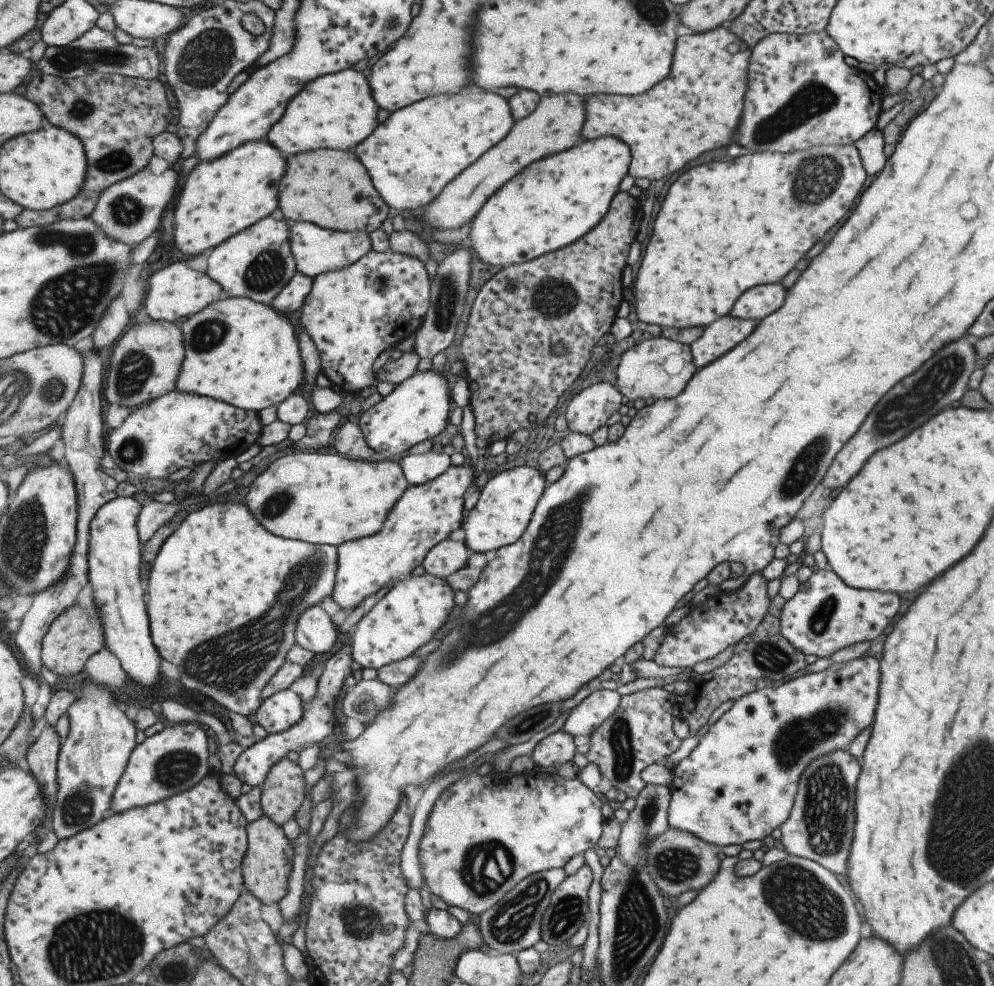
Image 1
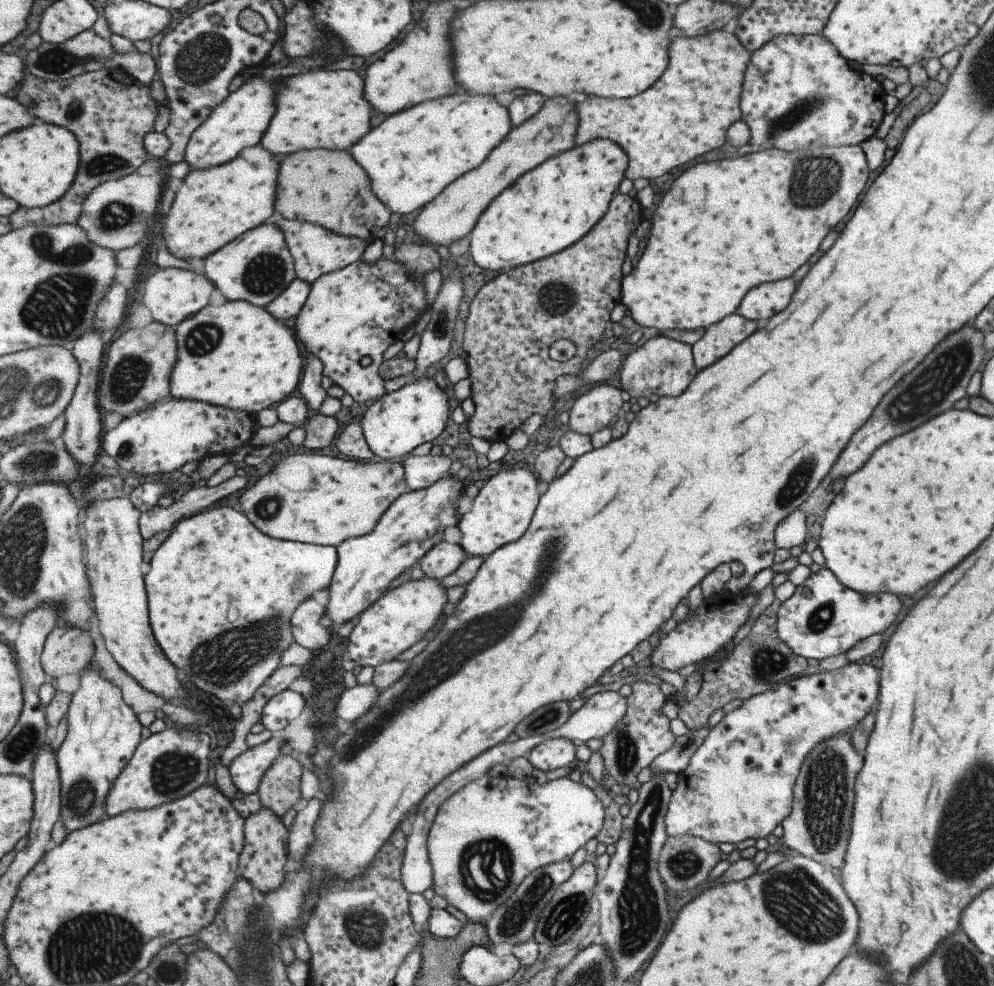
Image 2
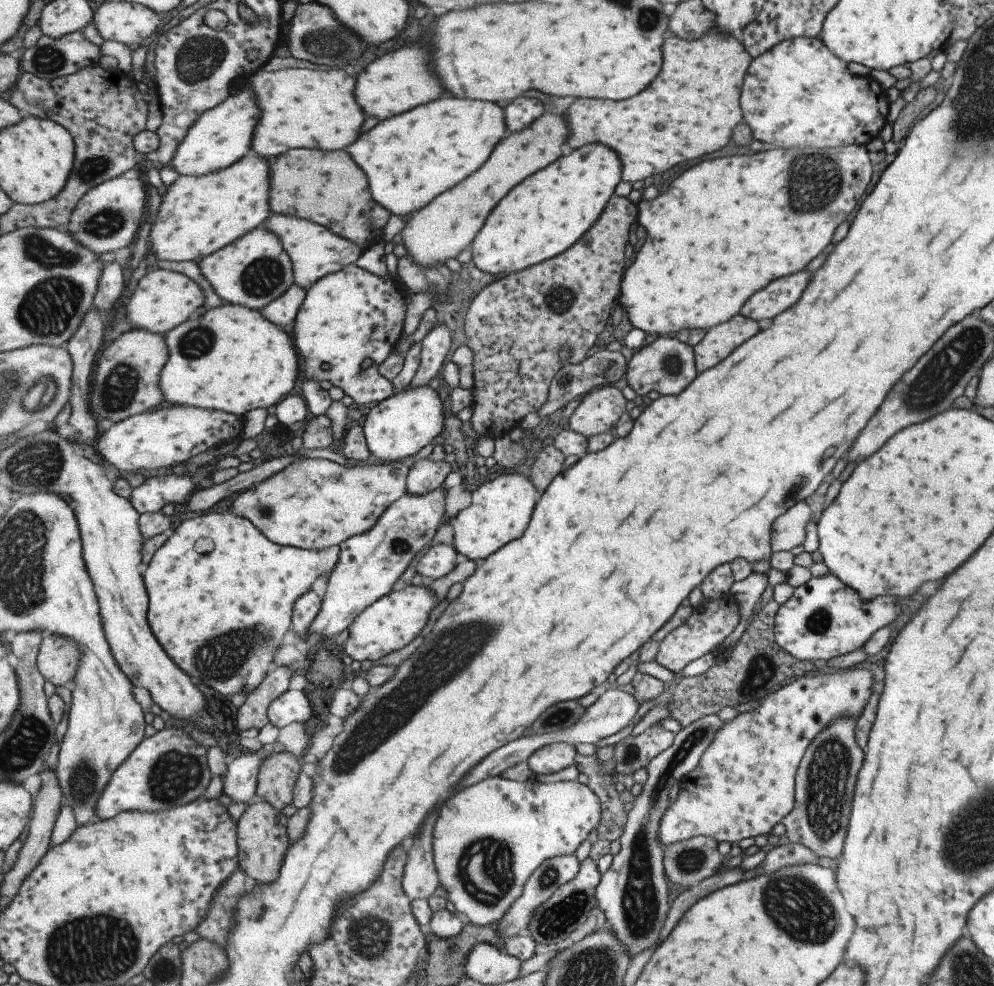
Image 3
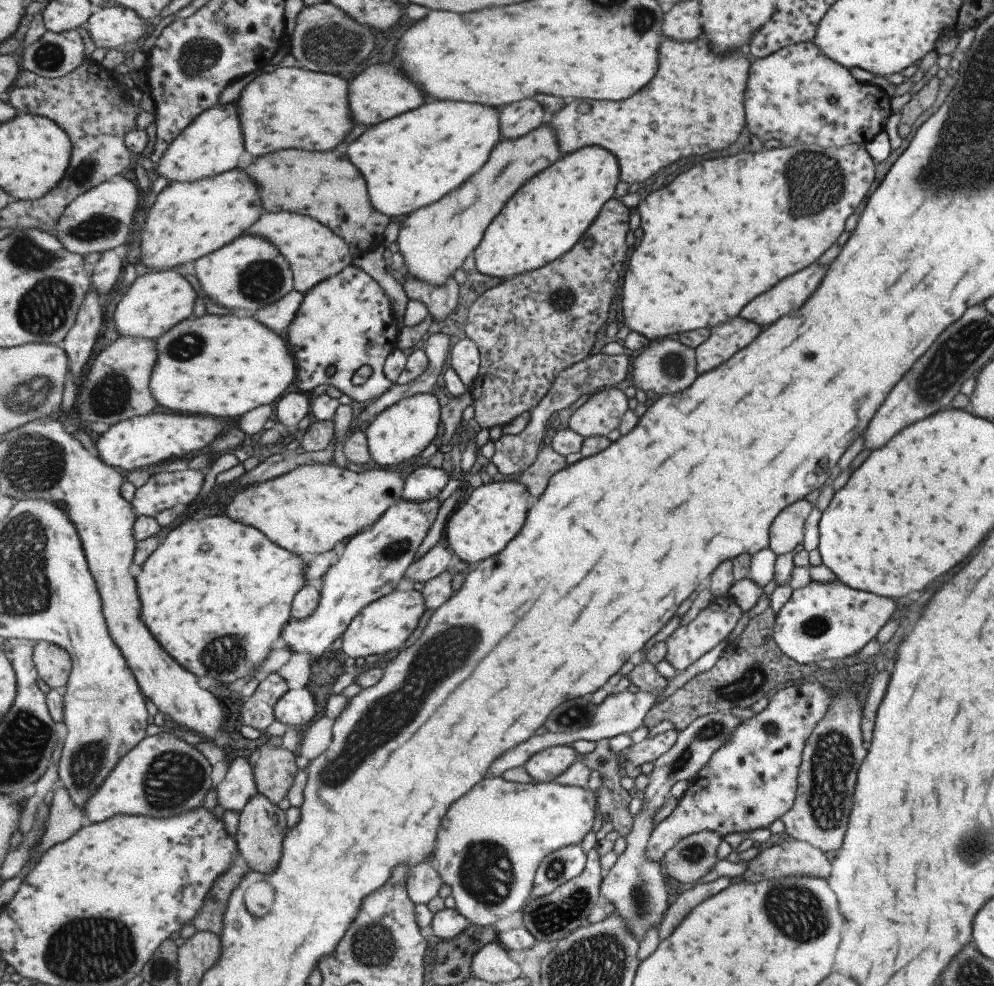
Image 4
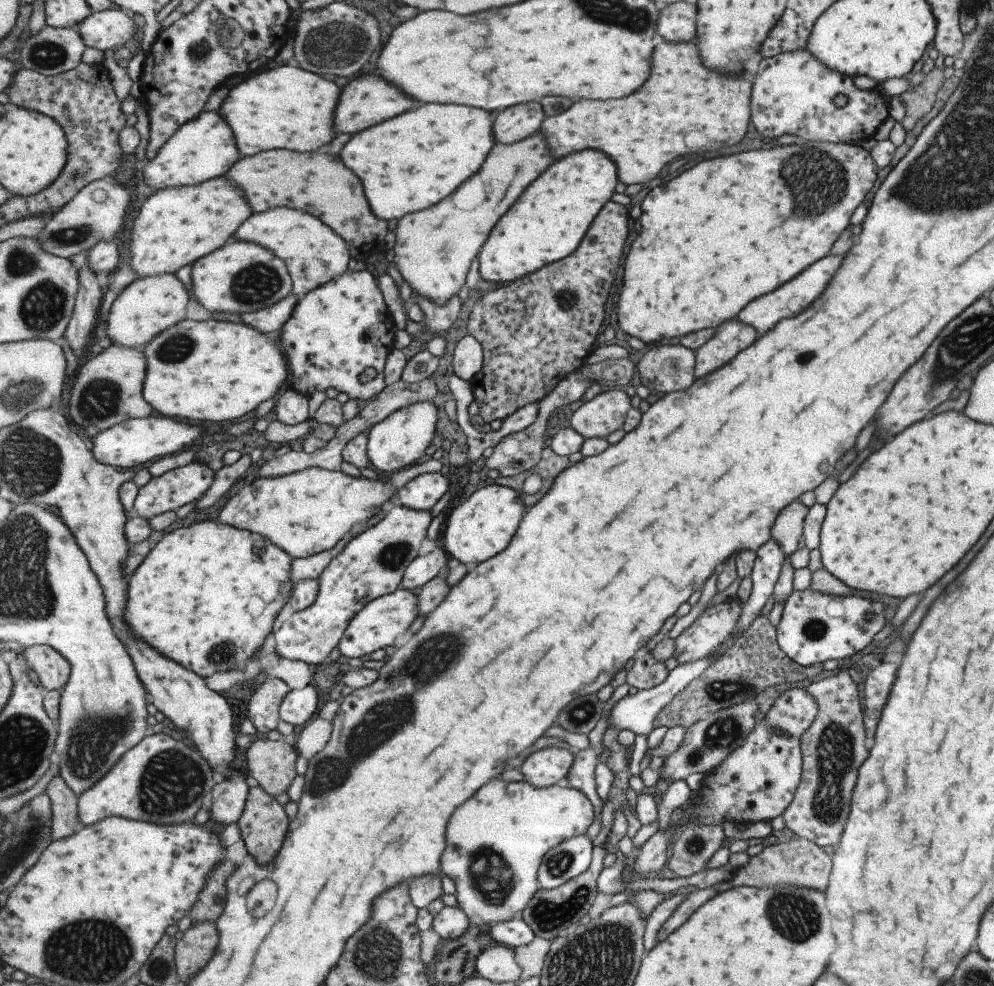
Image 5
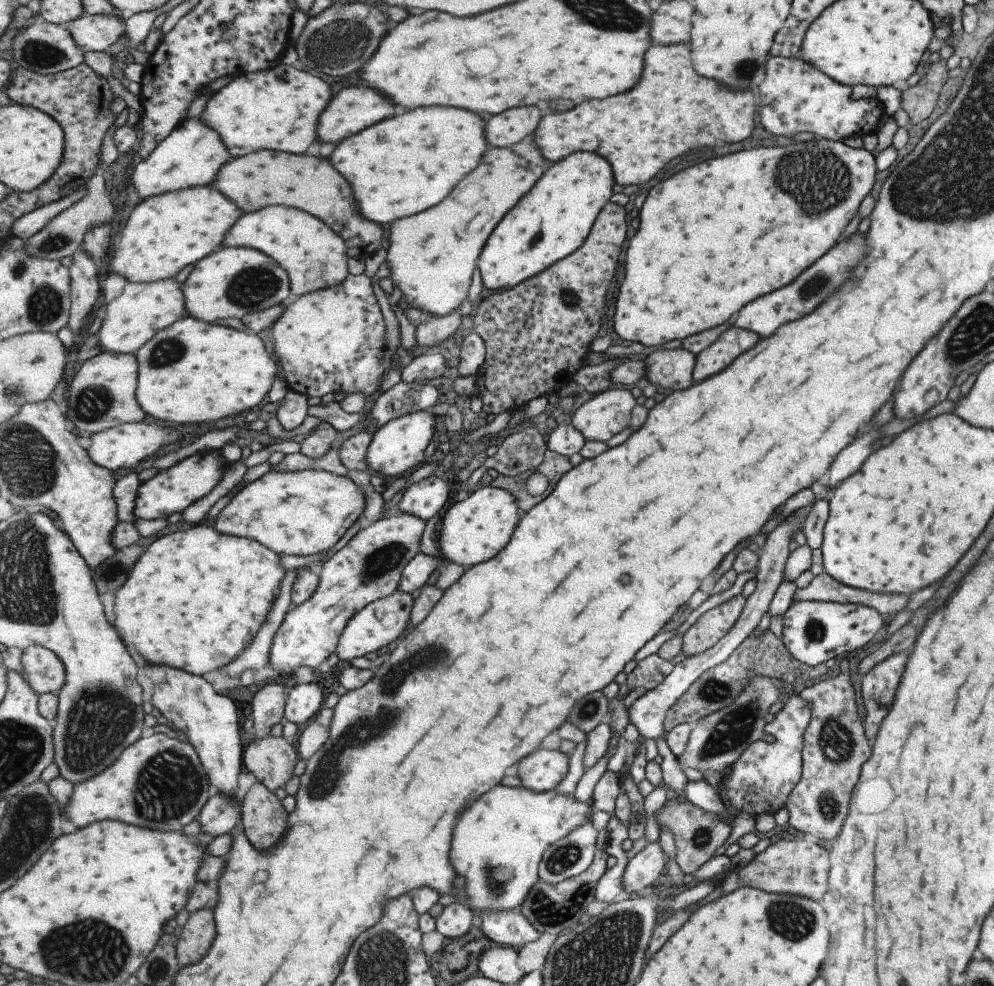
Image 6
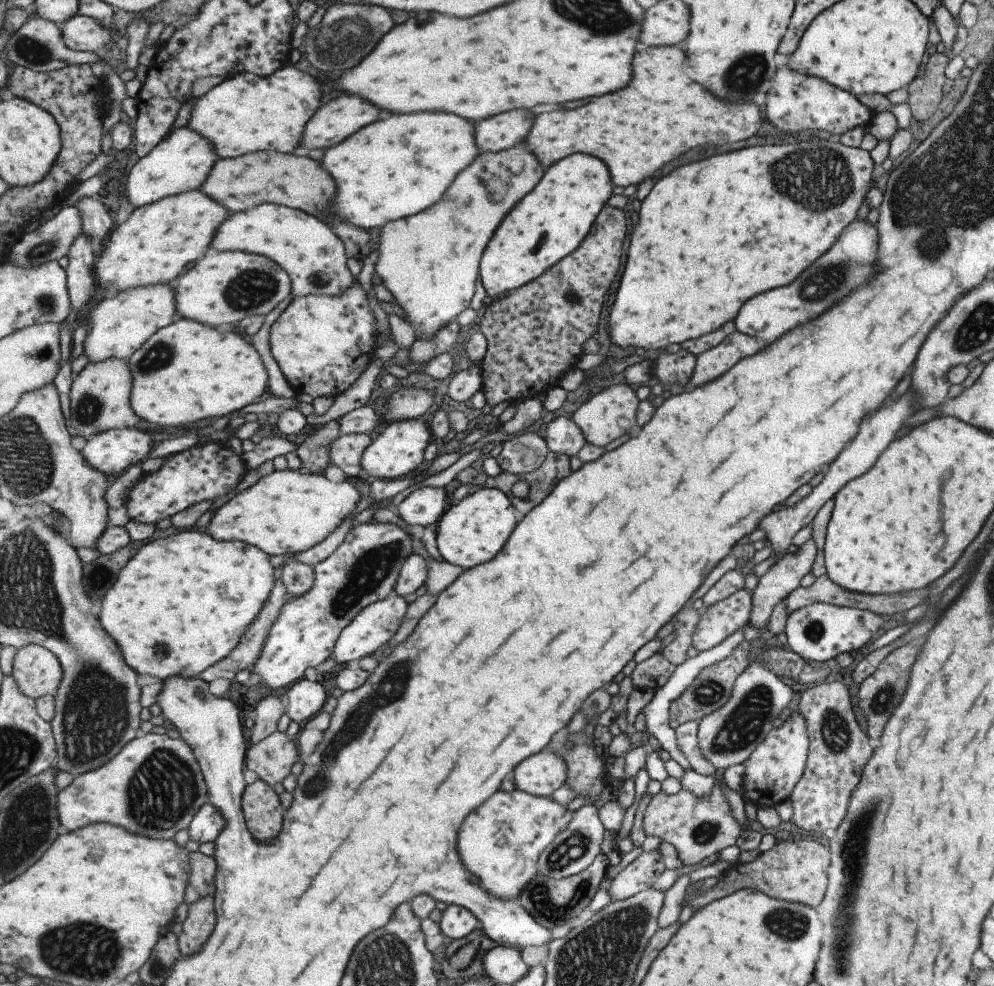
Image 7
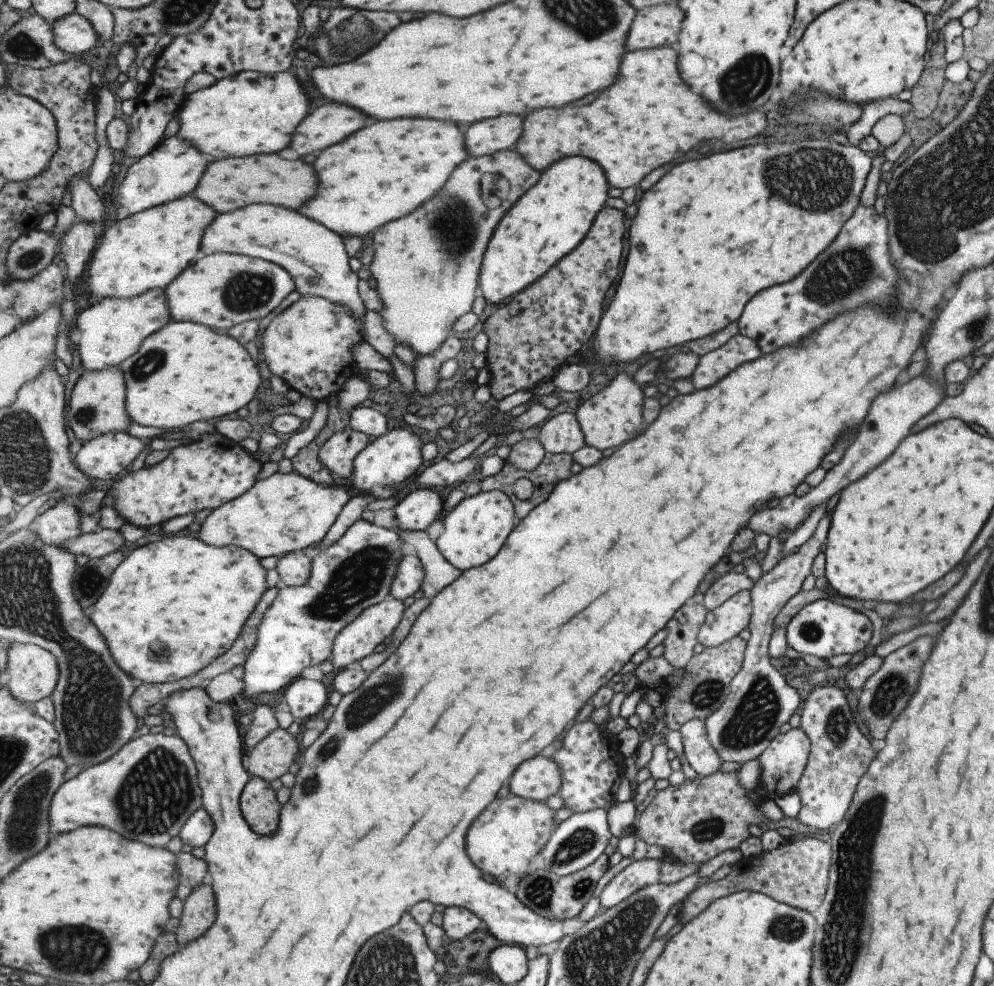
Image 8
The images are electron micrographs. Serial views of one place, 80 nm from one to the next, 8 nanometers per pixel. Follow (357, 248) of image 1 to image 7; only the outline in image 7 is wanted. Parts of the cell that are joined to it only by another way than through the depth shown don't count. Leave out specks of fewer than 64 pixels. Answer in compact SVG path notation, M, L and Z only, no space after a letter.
M263 203L254 209L231 214L219 227L210 248L252 252L274 260L290 273L295 298L319 293L340 295L357 281L347 266L349 254L342 237L319 217L285 205Z

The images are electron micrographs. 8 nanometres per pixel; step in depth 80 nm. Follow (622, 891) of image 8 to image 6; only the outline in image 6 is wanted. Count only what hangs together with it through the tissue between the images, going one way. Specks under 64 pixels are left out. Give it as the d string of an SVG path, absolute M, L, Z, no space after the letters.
M658 841L650 842L644 846L632 859L625 869L624 885L626 892L639 892L651 886L659 874L665 870L667 862Z

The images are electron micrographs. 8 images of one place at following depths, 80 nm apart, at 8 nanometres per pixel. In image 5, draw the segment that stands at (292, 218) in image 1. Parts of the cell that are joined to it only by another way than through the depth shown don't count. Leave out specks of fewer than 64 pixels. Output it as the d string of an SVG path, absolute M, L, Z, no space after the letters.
M270 150L241 158L226 177L240 189L245 188L247 196L251 196L250 205L255 213L289 207L319 217L348 242L357 261L386 251L387 221L369 208L361 178L347 168L339 156Z

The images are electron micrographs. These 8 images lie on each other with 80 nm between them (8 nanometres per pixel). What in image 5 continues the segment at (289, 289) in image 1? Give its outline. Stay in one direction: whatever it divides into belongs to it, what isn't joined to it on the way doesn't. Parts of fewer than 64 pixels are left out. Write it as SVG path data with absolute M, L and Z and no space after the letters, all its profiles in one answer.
M291 293L286 299L269 308L245 313L241 319L264 333L279 332L294 315L295 307L298 306L299 301L300 298L295 293Z

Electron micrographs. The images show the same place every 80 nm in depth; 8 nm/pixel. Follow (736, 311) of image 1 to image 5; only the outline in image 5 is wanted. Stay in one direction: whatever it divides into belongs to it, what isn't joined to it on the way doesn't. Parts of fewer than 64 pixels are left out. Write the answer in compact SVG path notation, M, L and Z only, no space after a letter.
M825 256L825 258L817 260L815 264L811 264L809 268L805 268L801 274L797 274L797 276L791 278L791 280L787 280L787 282L781 284L779 288L775 288L773 292L769 292L769 294L765 294L765 296L759 296L759 300L757 300L757 298L751 300L751 302L737 314L737 318L743 320L743 324L753 326L759 334L771 330L781 318L795 316L795 314L799 314L805 306L809 306L811 300L815 300L815 298L821 294L821 290L827 286L827 280L833 276L833 272L835 272L835 268L839 266L839 262L841 262L841 256Z

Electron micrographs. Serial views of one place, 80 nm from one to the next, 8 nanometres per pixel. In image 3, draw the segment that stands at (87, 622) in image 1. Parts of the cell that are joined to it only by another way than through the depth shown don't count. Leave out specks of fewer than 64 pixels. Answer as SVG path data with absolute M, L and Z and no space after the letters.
M51 633L41 643L38 665L46 680L63 686L78 674L83 655L76 640Z

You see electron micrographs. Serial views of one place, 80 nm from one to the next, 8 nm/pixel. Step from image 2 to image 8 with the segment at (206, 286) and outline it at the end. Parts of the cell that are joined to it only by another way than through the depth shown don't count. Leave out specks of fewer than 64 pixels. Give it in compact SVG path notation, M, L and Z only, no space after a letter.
M166 289L147 291L130 299L104 298L84 310L76 319L75 344L86 370L101 371L117 367L139 352L142 344L158 330L166 327L172 318Z

